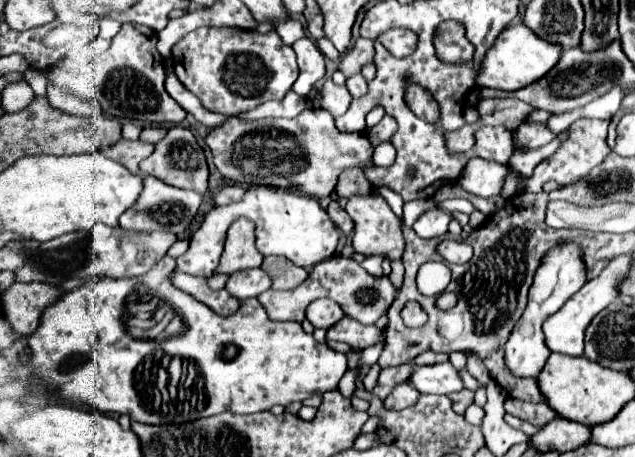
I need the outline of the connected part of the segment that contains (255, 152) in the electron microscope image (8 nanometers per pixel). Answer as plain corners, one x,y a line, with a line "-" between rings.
306,108
294,120
268,118
252,124
228,120
220,128
210,130
206,144
222,176
240,184
288,188
312,198
330,196
344,170
374,166
374,146
368,136
360,132
340,132
334,126
334,118
320,108

